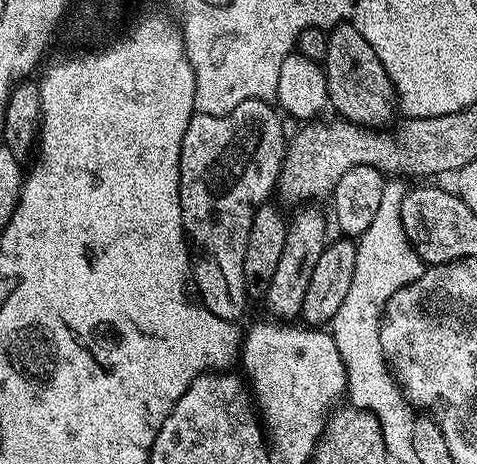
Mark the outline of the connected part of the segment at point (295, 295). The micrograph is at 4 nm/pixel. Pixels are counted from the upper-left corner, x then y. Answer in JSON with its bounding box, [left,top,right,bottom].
[263,206,327,318]

